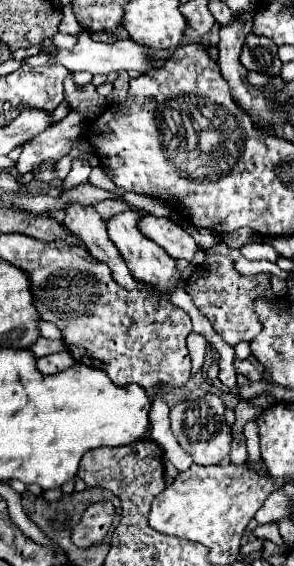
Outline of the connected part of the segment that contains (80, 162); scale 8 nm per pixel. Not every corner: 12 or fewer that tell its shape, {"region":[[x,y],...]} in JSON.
{"region":[[73,159],[65,189],[89,181],[89,161]]}

